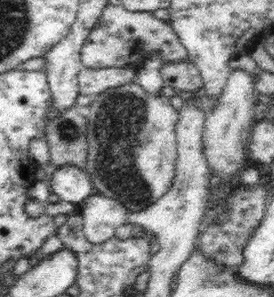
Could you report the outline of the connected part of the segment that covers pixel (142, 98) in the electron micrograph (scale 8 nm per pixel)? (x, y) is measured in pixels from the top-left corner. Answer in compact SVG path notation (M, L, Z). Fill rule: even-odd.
M136 81L107 89L92 97L88 111L90 113L85 117L88 122L88 155L84 170L89 175L95 192L124 204L129 212L144 209L160 199L170 189L175 176L178 104L170 102L162 93L146 92Z

